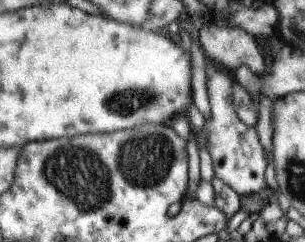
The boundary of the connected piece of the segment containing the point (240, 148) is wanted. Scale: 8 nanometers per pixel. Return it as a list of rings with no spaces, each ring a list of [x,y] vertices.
[[[222,71],[214,72],[212,77],[208,78],[207,88],[212,114],[204,123],[201,132],[205,136],[207,150],[214,163],[215,175],[242,198],[246,198],[269,189],[266,181],[268,155],[260,143],[256,129],[240,120],[232,98],[233,83]]]

